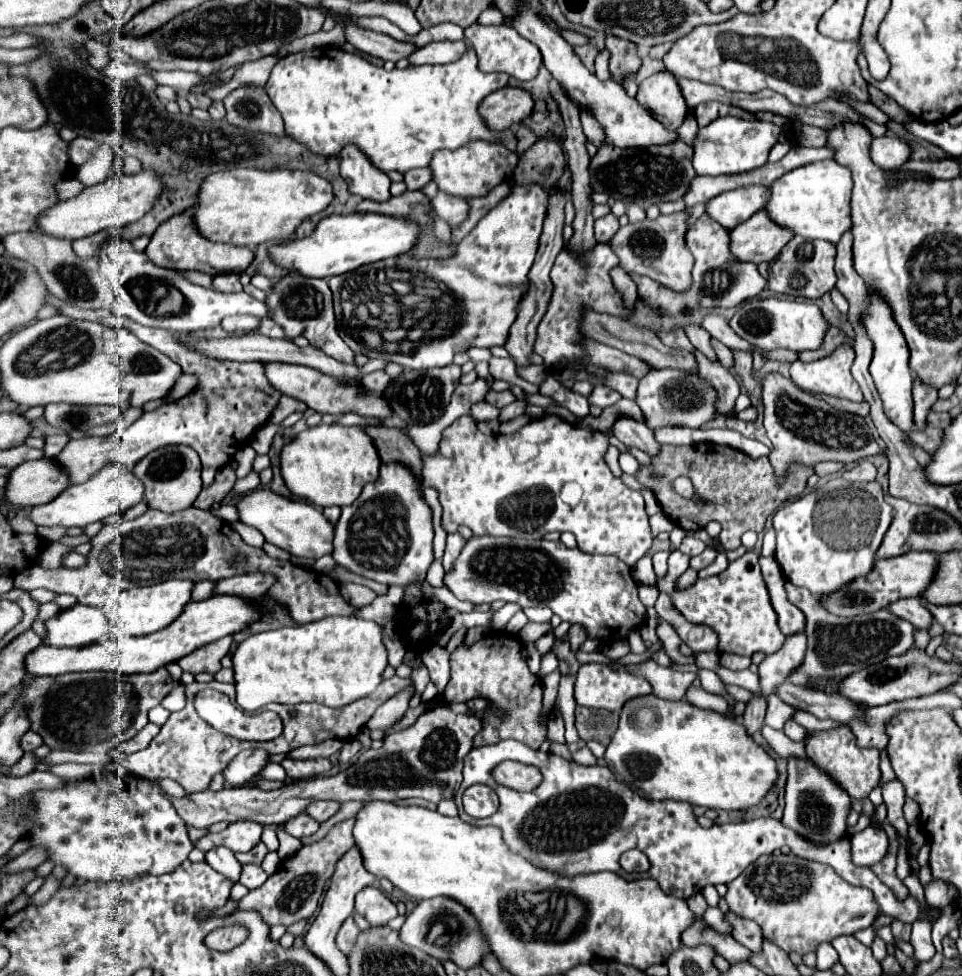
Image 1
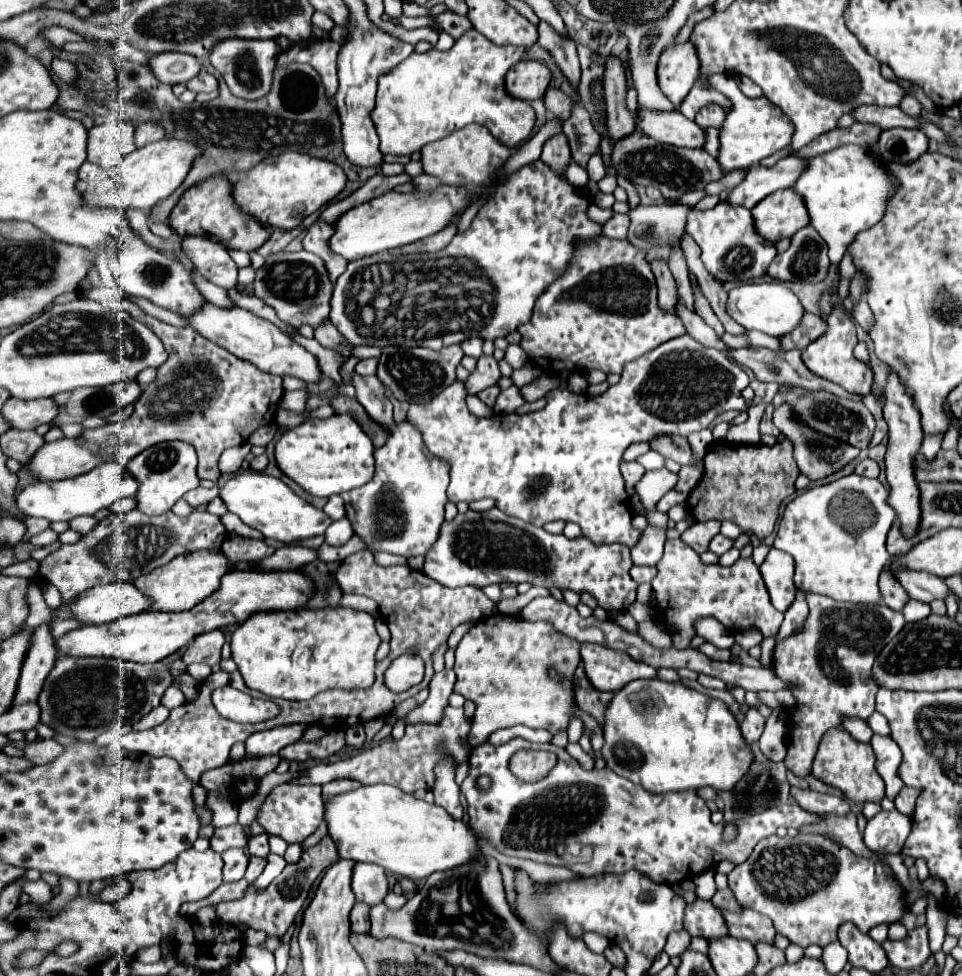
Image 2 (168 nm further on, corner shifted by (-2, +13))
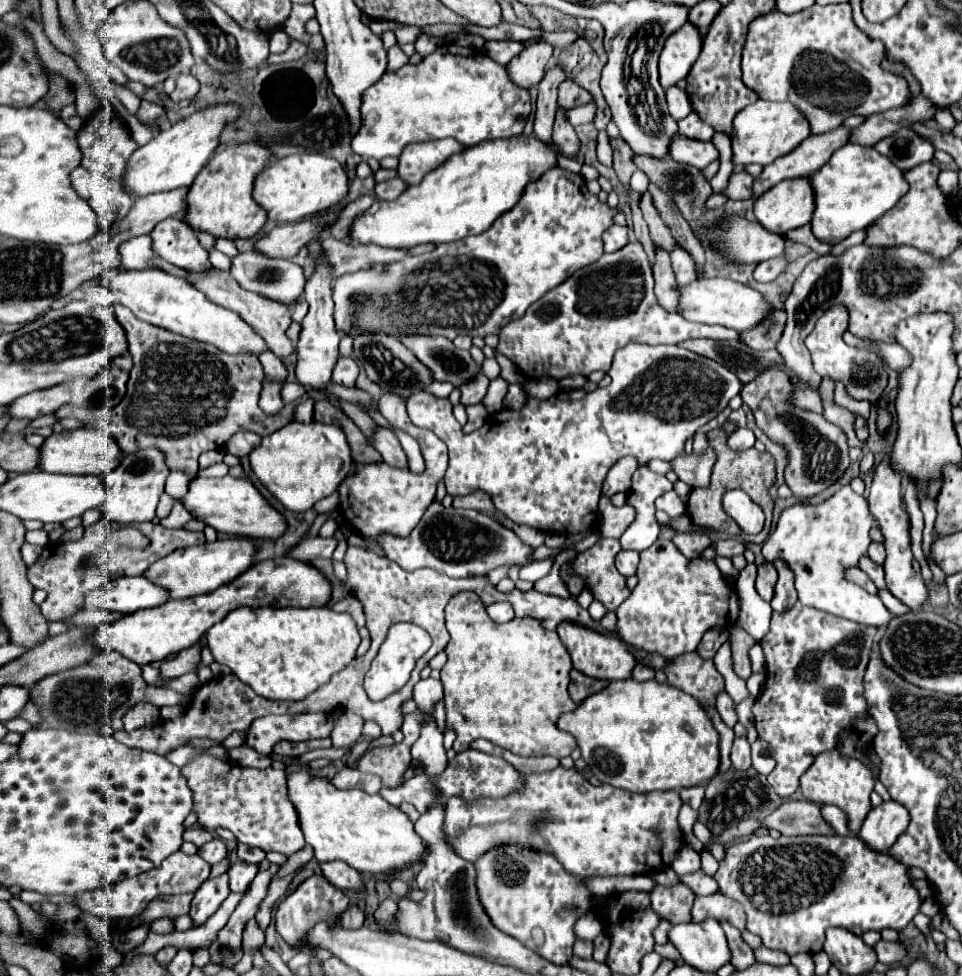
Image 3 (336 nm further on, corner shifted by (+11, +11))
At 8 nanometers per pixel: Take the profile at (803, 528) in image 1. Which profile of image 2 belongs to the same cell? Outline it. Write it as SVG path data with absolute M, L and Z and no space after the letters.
M854 472L834 482L808 488L786 504L774 548L794 558L794 582L800 590L854 604L880 600L878 576L890 562L884 544L896 520L894 508L886 506L886 494L888 490L878 478L866 478Z

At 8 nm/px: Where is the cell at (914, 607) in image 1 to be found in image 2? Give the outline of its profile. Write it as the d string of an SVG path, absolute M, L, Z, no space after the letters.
M882 570L882 574L880 574L880 590L882 590L884 604L888 604L892 610L902 610L906 606L906 602L910 600L906 590L902 590L902 586L898 586L898 580L890 578L890 574L886 570Z

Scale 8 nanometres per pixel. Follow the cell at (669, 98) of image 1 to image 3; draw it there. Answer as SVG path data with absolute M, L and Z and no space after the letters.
M685 22L677 32L665 40L659 56L659 82L667 90L689 74L689 68L701 52L701 32L695 24Z

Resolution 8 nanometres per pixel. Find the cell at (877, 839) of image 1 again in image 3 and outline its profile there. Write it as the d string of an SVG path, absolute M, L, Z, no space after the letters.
M889 800L877 808L871 808L857 836L875 850L889 850L905 832L907 824L909 810L895 800Z

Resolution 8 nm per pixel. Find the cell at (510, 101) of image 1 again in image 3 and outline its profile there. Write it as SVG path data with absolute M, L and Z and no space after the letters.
M539 40L533 44L525 44L523 52L515 56L507 66L511 80L521 88L531 88L545 74L551 54L553 54L553 46L547 42Z

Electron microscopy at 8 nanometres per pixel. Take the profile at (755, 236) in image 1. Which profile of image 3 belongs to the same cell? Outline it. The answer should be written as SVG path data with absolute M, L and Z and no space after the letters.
M793 178L773 186L757 198L755 216L769 232L785 234L813 218L813 188L807 178Z

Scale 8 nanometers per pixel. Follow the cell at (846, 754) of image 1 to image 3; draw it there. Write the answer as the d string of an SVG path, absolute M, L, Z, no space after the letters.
M829 750L823 752L815 758L813 766L801 776L801 792L807 800L815 804L835 804L847 814L847 828L857 834L865 816L871 810L871 792L873 792L875 778L867 766L863 766L859 760L843 758L839 750Z

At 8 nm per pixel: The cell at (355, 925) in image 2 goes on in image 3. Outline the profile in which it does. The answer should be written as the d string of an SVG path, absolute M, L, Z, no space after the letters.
M351 906L351 908L347 908L347 910L343 912L341 918L343 918L343 920L340 921L343 928L361 928L363 922L365 922L365 914L363 914L363 910L359 910L359 906Z

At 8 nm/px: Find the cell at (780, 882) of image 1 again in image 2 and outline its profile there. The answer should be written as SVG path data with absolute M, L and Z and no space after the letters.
M798 834L792 838L790 836L764 838L762 842L756 844L750 858L744 864L738 864L728 874L728 886L742 908L750 908L768 916L774 922L778 934L786 936L792 944L798 944L802 948L810 944L826 946L834 942L836 930L844 922L854 922L862 932L868 932L872 926L884 922L892 924L900 920L906 908L902 888L896 884L894 878L890 878L884 864L880 864L878 860L860 858L844 846L836 846L834 842L822 836L810 836L810 834Z

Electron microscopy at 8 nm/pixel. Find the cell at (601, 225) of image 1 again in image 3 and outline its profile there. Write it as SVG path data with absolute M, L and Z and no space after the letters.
M611 226L605 234L603 234L603 242L605 242L605 252L617 252L627 244L627 228L625 226Z

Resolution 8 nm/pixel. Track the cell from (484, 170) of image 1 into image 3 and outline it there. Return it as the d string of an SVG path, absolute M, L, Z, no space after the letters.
M453 138L407 144L399 156L397 176L409 186L419 184L427 172L441 166L449 156L459 154L461 150L463 146Z

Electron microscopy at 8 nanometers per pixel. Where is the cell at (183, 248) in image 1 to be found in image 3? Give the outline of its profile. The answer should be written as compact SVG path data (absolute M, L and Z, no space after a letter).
M243 142L219 148L213 160L197 174L189 188L187 224L195 230L205 230L217 238L251 238L267 222L267 212L253 200L253 182L269 164L271 150L261 142Z

